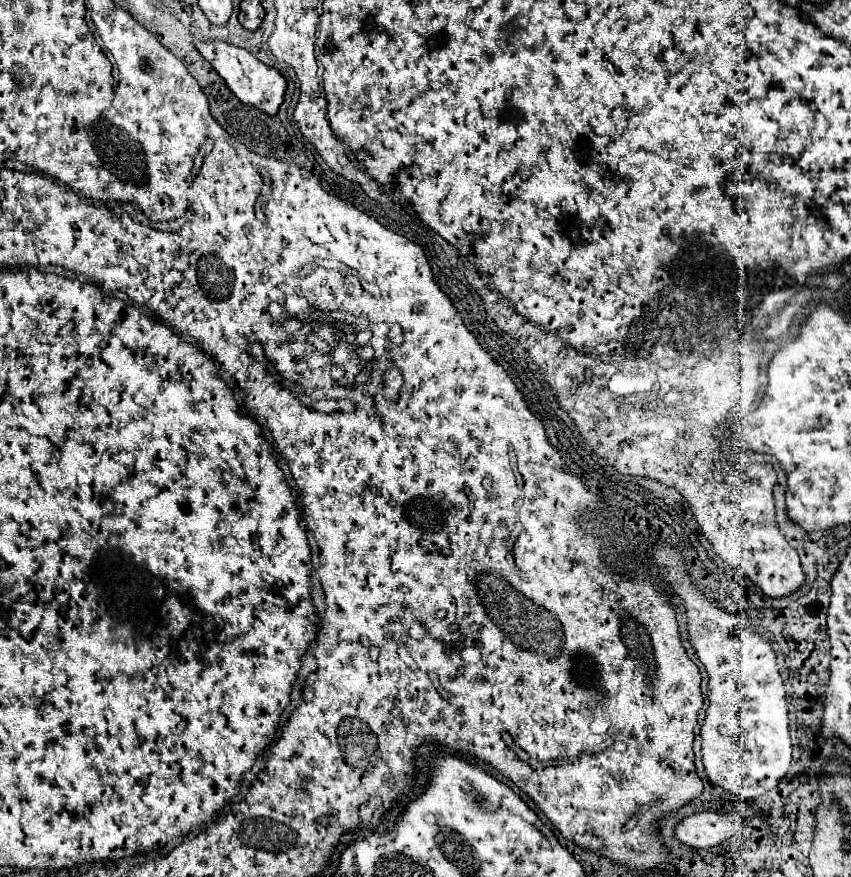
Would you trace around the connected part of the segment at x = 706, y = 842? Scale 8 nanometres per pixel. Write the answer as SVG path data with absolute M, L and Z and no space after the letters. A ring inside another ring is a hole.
M706 811L696 813L680 821L674 829L674 835L680 843L690 847L714 847L730 837L736 837L746 827L746 819L738 813L720 813L720 811Z

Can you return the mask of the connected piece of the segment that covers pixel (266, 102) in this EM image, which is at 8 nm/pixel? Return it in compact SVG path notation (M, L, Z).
M198 41L196 49L202 53L202 57L218 71L218 75L226 81L226 85L230 87L230 91L246 105L252 105L260 111L264 111L266 115L276 115L282 101L284 101L284 91L286 91L286 79L272 67L264 65L262 61L258 61L252 53L228 45L228 43L220 43L220 41Z

